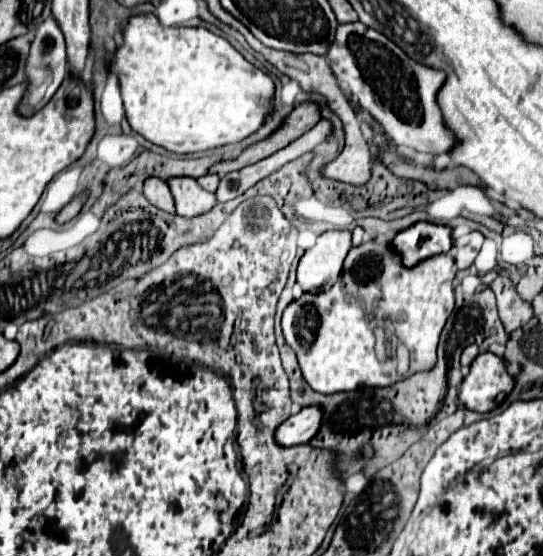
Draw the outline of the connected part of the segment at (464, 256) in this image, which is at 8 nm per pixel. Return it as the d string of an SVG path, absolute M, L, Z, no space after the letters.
M460 228L452 230L452 240L454 240L454 262L458 270L464 270L472 266L474 258L478 256L484 236L480 232L462 232Z

